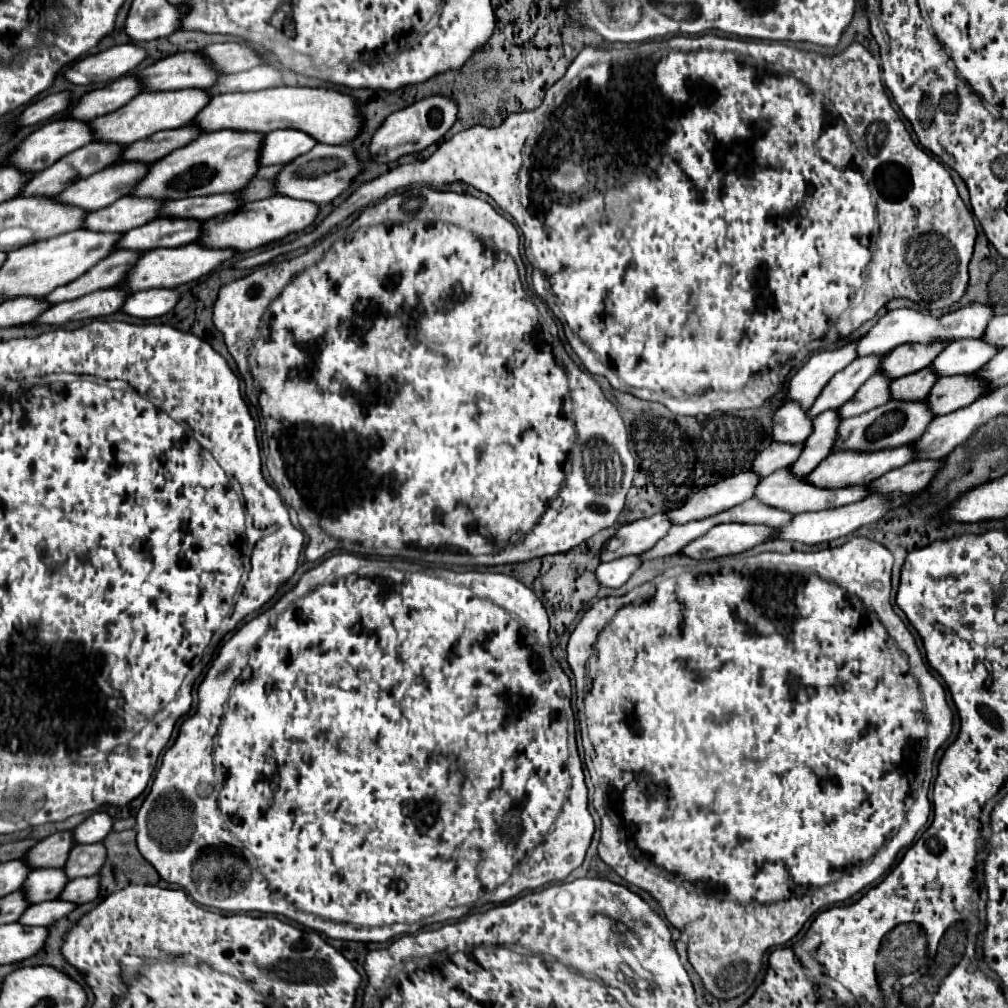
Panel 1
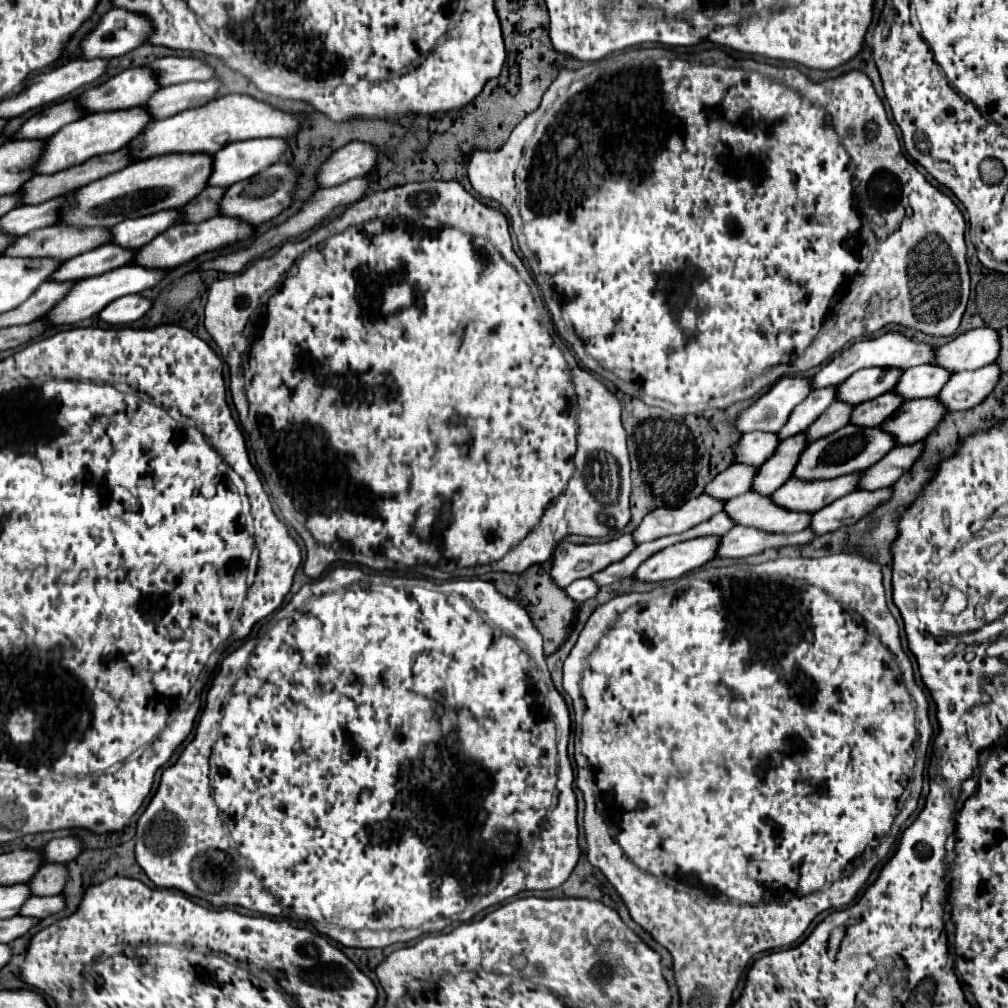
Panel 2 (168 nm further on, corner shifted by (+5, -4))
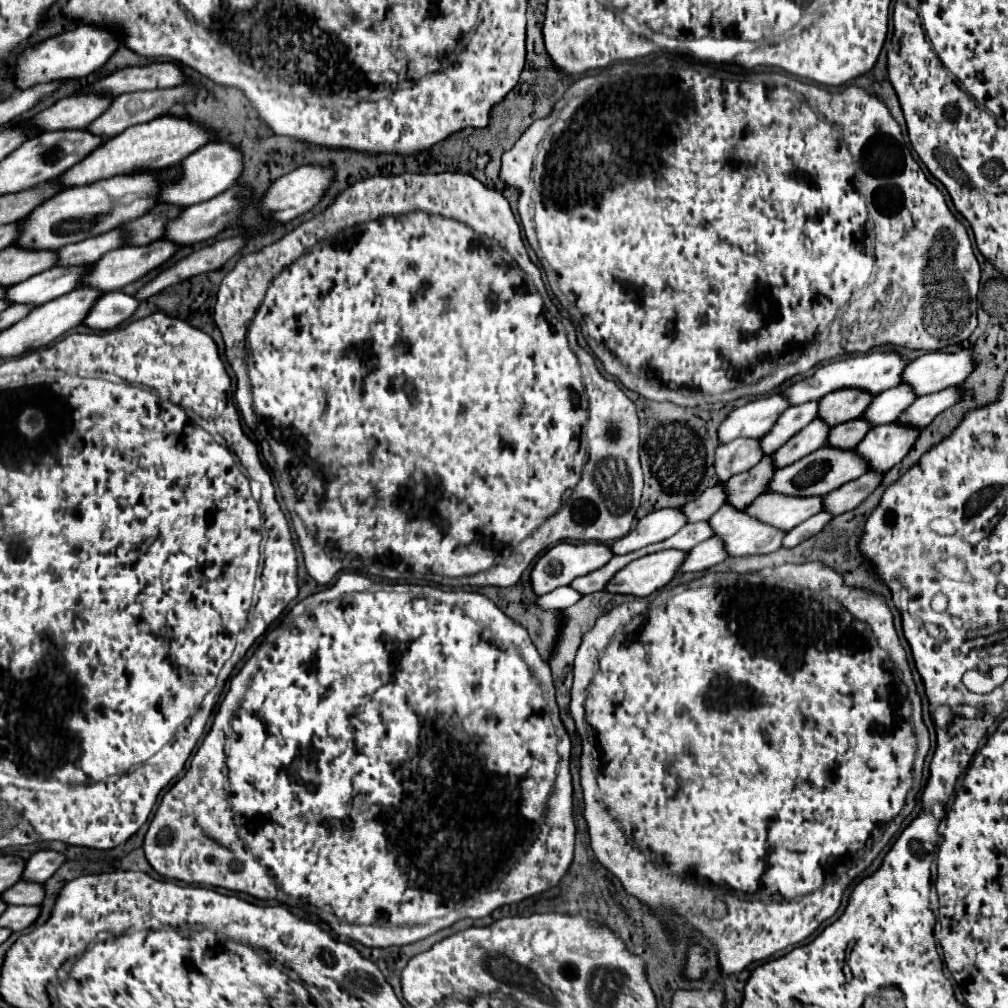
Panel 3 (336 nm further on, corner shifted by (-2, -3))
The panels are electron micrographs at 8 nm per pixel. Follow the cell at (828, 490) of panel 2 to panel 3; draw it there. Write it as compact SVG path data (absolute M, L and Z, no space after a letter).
M762 494L746 512L780 530L792 530L810 516L822 512L822 498L792 498L786 494Z

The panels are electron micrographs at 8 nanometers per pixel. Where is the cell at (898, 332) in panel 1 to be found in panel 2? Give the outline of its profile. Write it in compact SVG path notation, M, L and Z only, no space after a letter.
M885 333L881 337L875 339L863 339L853 343L849 349L845 349L843 353L839 353L835 359L831 359L827 365L823 365L811 379L809 379L809 387L811 389L823 389L823 387L831 387L837 385L841 381L845 381L849 375L853 375L859 369L867 369L867 367L881 367L881 369L899 369L899 371L907 371L911 367L929 363L929 355L933 355L935 349L921 345L917 341L907 339L901 333Z

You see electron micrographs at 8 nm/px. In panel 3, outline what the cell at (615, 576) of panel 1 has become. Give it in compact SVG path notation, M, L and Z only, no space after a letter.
M562 586L562 588L556 588L556 590L540 596L536 604L544 610L566 610L568 606L576 604L580 598L582 598L582 594L578 590L572 590L570 586Z

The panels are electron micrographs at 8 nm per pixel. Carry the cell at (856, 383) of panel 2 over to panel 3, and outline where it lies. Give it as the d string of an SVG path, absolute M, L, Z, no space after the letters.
M836 390L836 394L828 394L828 398L820 400L818 416L830 426L860 418L868 408L868 394L864 390Z

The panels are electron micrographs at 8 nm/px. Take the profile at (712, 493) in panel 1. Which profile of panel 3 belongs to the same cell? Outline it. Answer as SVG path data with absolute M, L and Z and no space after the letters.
M680 508L654 510L648 516L644 516L636 524L636 528L630 530L630 534L616 540L612 544L612 550L614 550L614 554L628 554L628 552L640 550L648 544L670 538L672 534L676 534L676 530L680 530L686 524L688 524L688 520L684 518L684 512Z

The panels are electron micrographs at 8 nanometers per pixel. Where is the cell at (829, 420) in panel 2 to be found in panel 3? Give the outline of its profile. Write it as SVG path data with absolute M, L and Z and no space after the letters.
M816 418L804 430L800 430L796 436L792 436L780 450L776 450L772 454L774 466L776 468L784 468L790 462L796 462L796 460L804 458L806 454L818 450L820 446L824 446L828 442L830 430L832 428L822 418Z

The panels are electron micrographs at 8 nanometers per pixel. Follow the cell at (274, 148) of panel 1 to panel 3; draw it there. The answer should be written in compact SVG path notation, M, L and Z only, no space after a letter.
M228 142L206 144L200 150L196 150L194 154L190 154L188 158L184 158L180 162L180 166L182 166L182 178L168 182L162 188L160 202L178 204L178 206L184 206L184 208L222 194L232 184L236 184L236 180L244 172L244 164L240 164L240 150L236 150L234 146L228 146Z

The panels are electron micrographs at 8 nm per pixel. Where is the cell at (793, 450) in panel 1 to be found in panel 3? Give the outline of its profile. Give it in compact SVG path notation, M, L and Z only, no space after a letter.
M720 482L716 486L710 486L708 490L704 490L704 494L700 494L700 498L688 502L682 506L682 510L688 516L688 522L700 522L700 520L708 520L712 514L716 514L716 510L724 504L724 490L720 490Z

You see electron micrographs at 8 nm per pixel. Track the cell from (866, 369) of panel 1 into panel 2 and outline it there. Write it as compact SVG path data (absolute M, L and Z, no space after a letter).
M833 387L829 391L811 391L809 397L791 411L785 427L777 433L777 437L783 441L787 437L803 433L805 427L809 427L809 423L813 423L813 419L817 419L817 415L821 415L821 411L825 411L825 407L829 407L833 401Z

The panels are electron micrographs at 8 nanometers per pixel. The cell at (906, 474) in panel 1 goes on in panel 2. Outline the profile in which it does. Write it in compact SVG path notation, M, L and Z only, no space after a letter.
M889 489L851 491L849 495L829 503L821 511L815 511L811 515L809 529L813 531L815 537L821 537L843 525L851 525L857 519L861 519L861 515L865 515L865 511L869 511L869 507L877 507L877 503L881 503L881 499L889 499Z

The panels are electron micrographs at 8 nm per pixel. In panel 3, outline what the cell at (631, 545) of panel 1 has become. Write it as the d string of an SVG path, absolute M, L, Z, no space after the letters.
M560 542L554 548L550 548L534 566L532 570L532 588L536 594L548 594L560 586L568 586L574 578L590 574L592 570L598 570L600 566L606 566L612 560L612 548L602 542L584 542L584 544L570 544Z

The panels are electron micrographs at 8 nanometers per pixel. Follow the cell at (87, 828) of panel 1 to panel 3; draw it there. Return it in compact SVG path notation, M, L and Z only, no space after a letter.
M38 850L26 862L26 870L22 878L32 880L32 882L46 882L64 862L66 862L66 856L62 852Z

